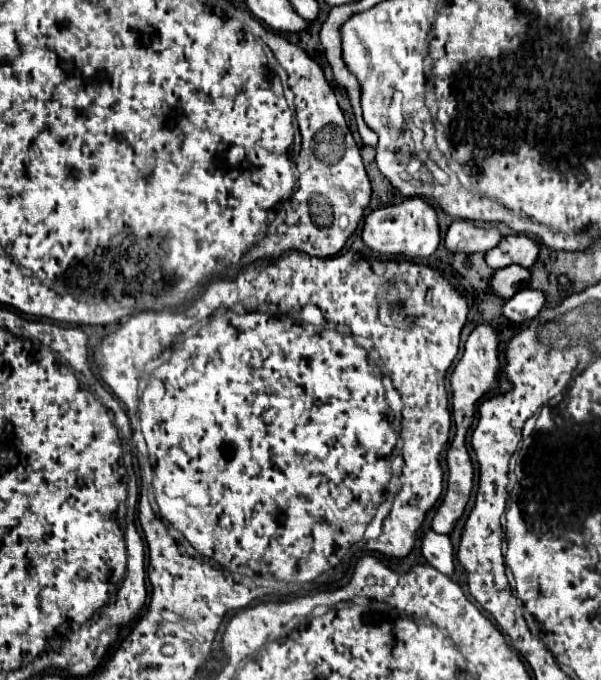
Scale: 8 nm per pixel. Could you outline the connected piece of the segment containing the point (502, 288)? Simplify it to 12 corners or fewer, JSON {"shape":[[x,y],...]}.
{"shape":[[504,266],[490,276],[498,298],[512,298],[530,278],[522,266]]}

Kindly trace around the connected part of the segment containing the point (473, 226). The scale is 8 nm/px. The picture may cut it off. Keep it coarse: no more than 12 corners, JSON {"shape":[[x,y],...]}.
{"shape":[[456,220],[444,246],[450,252],[486,252],[500,242],[494,226]]}

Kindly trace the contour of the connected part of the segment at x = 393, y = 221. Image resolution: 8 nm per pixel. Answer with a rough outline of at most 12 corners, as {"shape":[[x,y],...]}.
{"shape":[[424,198],[372,210],[364,244],[382,256],[428,258],[440,244]]}

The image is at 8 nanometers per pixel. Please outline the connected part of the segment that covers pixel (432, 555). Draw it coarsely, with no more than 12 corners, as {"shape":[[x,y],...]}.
{"shape":[[434,530],[422,534],[422,554],[436,570],[454,572],[452,542]]}

